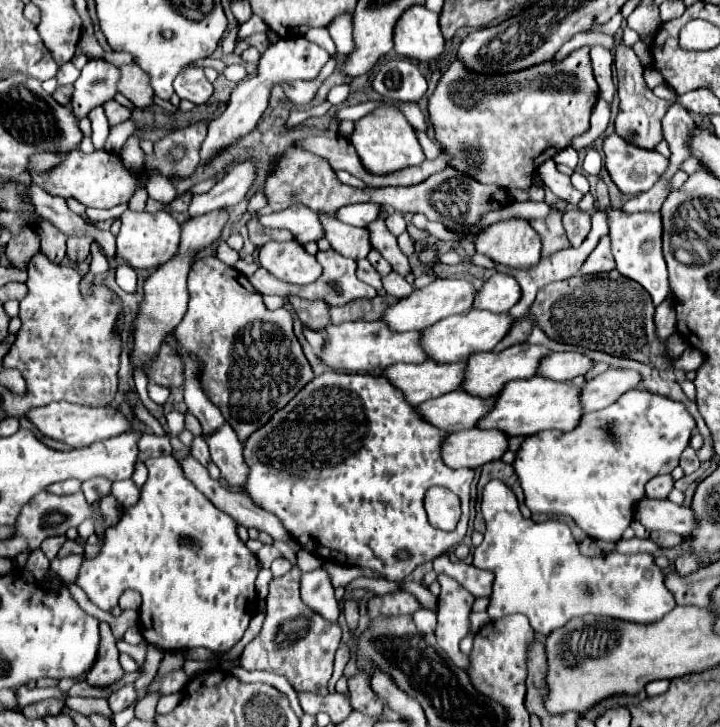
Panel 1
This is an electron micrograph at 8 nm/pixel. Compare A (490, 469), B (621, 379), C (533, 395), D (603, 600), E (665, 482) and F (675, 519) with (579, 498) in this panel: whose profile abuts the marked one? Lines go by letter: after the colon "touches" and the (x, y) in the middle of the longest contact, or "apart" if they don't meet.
A: touches (516, 475)
B: touches (612, 403)
C: touches (558, 429)
D: touches (556, 517)
E: touches (653, 477)
F: touches (635, 506)

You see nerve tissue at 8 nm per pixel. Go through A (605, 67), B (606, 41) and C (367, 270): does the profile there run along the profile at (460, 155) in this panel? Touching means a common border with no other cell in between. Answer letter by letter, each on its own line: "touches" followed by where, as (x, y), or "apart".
A: touches (593, 71)
B: touches (569, 53)
C: apart

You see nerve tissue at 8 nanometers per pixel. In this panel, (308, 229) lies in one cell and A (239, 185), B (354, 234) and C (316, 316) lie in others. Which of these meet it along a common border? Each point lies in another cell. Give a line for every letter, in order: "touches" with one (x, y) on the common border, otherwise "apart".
A: apart
B: touches (320, 224)
C: apart

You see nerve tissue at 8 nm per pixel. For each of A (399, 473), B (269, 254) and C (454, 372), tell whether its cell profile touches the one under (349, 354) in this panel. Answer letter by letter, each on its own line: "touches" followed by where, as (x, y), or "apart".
A: touches (364, 373)
B: apart
C: touches (405, 362)

